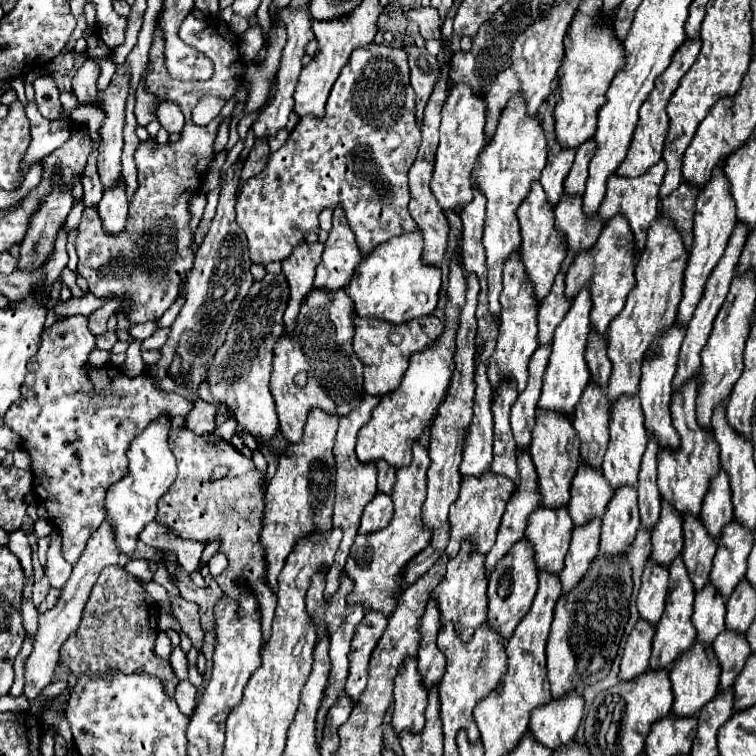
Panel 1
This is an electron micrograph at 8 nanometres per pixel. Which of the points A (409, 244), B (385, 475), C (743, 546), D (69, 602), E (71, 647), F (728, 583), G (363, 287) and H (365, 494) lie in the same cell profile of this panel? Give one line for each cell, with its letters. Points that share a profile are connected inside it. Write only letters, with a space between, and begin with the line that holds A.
A G
B
C F
D
E
H

